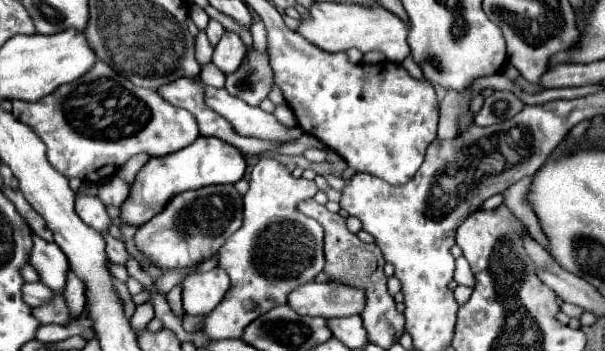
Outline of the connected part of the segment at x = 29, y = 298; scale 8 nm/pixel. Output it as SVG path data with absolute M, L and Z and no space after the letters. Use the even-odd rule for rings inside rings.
M41 281L23 285L23 299L29 307L41 307L41 305L49 303L53 297L55 297L55 293L47 285L43 285Z

